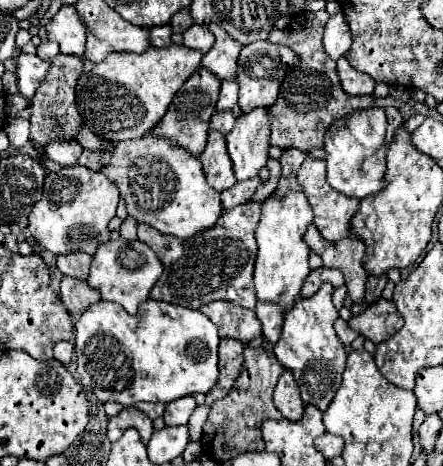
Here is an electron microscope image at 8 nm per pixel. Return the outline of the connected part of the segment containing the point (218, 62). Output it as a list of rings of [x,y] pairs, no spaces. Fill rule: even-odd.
[[[212,23],[212,27],[208,27],[208,29],[214,33],[216,43],[204,55],[202,65],[208,67],[218,79],[236,79],[236,67],[238,67],[238,55],[242,51],[242,43],[232,39],[216,23]]]

